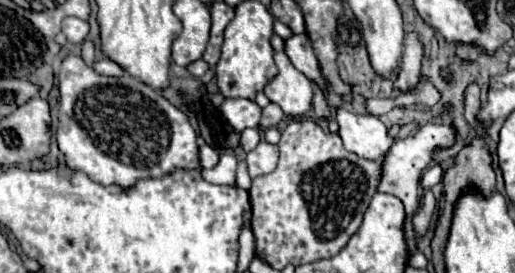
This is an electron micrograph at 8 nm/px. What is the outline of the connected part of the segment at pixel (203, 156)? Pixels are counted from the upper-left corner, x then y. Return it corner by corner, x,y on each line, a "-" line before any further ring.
204,145
202,149
200,149
200,165
204,167
204,169
210,169
210,167
214,167
218,163
218,153
210,147
210,145

